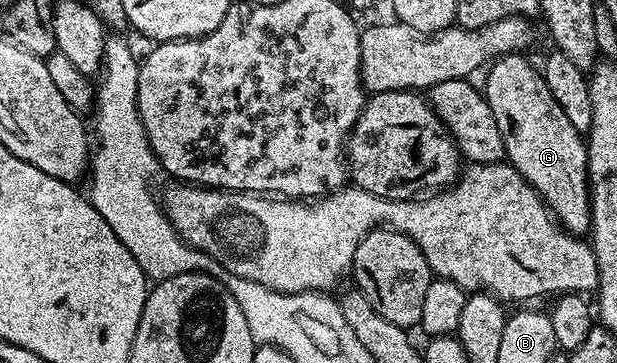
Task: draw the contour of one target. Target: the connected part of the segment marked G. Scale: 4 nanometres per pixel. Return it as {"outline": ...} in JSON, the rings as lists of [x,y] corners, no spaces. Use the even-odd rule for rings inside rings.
{"outline":[[[520,52],[503,54],[487,67],[488,79],[482,85],[484,99],[490,104],[490,112],[494,112],[494,121],[498,123],[498,132],[504,141],[504,153],[510,165],[535,188],[563,229],[577,236],[587,235],[592,221],[592,204],[585,139],[581,131],[570,124],[570,119],[566,112],[562,112],[558,100],[554,100],[550,88],[546,88],[543,73],[537,67],[535,70],[524,57]]]}

